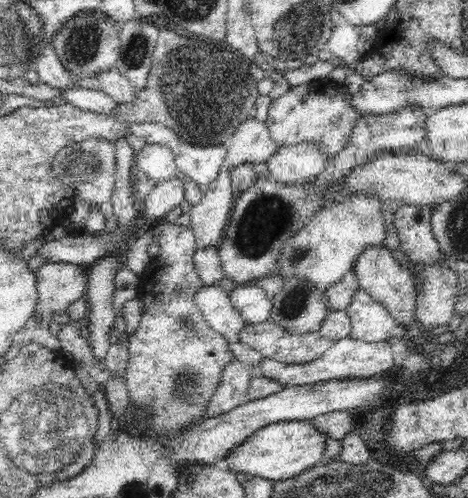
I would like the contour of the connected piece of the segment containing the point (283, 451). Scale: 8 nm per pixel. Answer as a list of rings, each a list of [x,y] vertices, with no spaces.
[[[309,420],[275,422],[251,434],[246,442],[236,446],[224,459],[228,462],[228,470],[248,478],[266,478],[274,482],[288,480],[324,460],[326,438],[326,433],[314,427]]]

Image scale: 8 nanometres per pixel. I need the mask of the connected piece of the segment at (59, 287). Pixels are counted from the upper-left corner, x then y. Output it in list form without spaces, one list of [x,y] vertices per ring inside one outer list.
[[[46,262],[46,264],[36,272],[38,304],[36,304],[33,315],[28,319],[26,326],[23,326],[17,334],[14,334],[12,345],[8,348],[8,352],[4,354],[3,363],[13,360],[20,353],[20,348],[30,342],[36,342],[50,351],[61,350],[60,340],[52,336],[48,330],[48,325],[53,322],[52,317],[54,314],[66,312],[66,308],[68,308],[72,302],[86,297],[87,276],[83,272],[84,269],[86,268],[78,265]]]

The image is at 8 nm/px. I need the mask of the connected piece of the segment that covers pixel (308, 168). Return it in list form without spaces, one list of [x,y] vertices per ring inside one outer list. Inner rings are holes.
[[[305,143],[281,147],[266,160],[269,180],[301,185],[312,181],[327,167],[327,156],[318,143]]]

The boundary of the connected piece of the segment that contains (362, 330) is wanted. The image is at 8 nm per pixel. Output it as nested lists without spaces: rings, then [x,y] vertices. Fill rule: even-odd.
[[[354,290],[354,296],[346,308],[352,323],[349,338],[363,342],[399,340],[406,336],[402,326],[379,302],[365,290]]]

